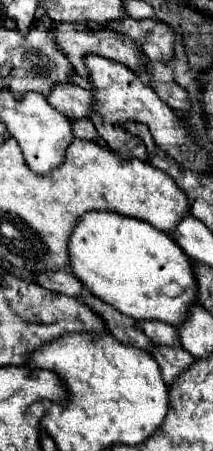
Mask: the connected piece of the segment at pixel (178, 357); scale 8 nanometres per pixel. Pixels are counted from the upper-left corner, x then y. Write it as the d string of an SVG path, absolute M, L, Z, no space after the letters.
M155 345L151 355L159 363L165 383L173 383L173 379L177 379L195 359L183 347L167 347L167 345Z

